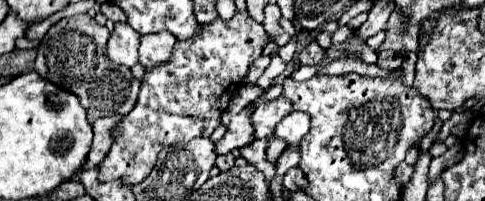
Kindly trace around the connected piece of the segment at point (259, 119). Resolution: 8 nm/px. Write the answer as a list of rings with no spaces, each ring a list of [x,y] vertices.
[[[278,96],[274,102],[258,102],[254,114],[252,114],[252,122],[254,122],[254,130],[256,130],[256,138],[264,138],[264,136],[272,136],[274,134],[274,126],[288,116],[290,110],[290,102],[286,102],[286,98]]]

